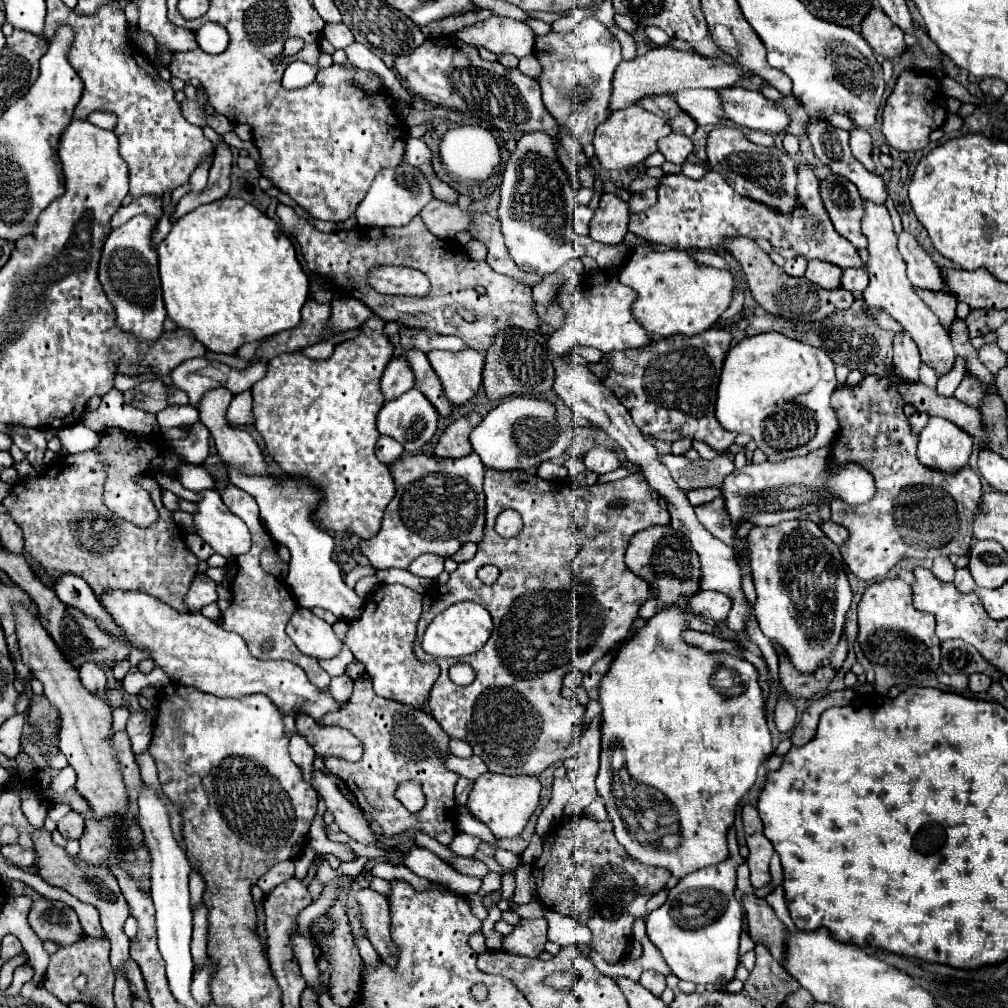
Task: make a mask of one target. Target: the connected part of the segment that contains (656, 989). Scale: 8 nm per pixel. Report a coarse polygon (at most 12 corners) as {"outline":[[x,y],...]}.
{"outline":[[644,971],[640,983],[652,993],[662,995],[666,981],[662,973]]}

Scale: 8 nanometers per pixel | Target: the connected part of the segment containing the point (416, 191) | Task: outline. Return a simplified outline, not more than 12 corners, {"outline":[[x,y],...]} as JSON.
{"outline":[[420,169],[374,177],[360,227],[408,225],[434,197]]}

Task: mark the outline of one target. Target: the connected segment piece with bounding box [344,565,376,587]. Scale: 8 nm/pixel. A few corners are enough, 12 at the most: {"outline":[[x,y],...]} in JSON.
{"outline":[[356,565],[346,577],[344,583],[354,587],[360,577],[375,575],[372,566]]}

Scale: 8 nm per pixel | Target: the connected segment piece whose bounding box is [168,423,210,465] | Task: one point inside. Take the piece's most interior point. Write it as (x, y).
(193, 449)

